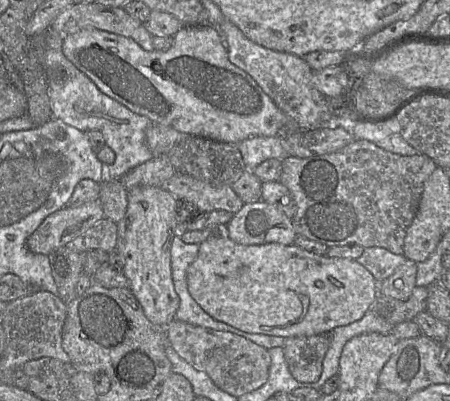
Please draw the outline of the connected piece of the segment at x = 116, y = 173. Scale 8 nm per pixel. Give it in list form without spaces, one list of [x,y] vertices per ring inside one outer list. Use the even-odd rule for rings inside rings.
[[[48,29],[42,35],[30,37],[33,48],[38,51],[47,77],[53,118],[82,132],[100,131],[105,138],[106,145],[116,155],[112,164],[102,163],[103,182],[120,180],[127,172],[154,157],[145,141],[146,130],[152,121],[146,116],[132,112],[118,101],[105,95],[84,73],[78,70],[61,50],[65,36]]]

